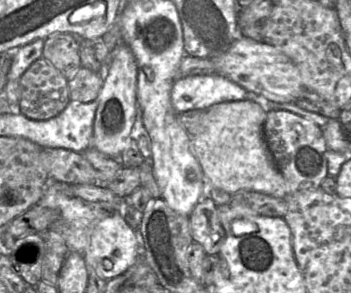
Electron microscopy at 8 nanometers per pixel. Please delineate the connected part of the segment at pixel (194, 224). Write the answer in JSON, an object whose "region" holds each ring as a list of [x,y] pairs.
{"region":[[[212,198],[200,200],[188,217],[193,242],[201,244],[208,255],[217,255],[226,235]]]}

